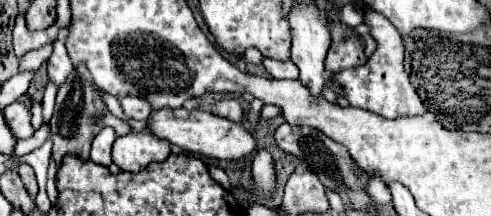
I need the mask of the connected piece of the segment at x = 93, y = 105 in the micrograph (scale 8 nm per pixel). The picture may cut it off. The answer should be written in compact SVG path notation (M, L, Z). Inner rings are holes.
M77 66L65 80L65 84L59 88L57 92L57 104L55 104L55 112L51 118L51 140L53 140L53 160L57 164L57 168L61 166L65 154L73 154L75 158L87 162L89 160L89 148L91 142L95 138L95 134L99 134L99 130L103 126L111 126L117 134L131 134L133 128L123 122L121 118L113 116L107 106L101 102L101 90L93 86L91 82L91 74L85 66Z

